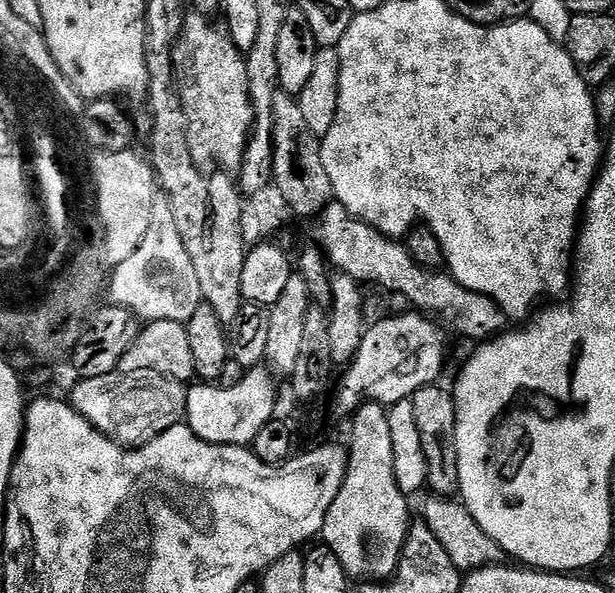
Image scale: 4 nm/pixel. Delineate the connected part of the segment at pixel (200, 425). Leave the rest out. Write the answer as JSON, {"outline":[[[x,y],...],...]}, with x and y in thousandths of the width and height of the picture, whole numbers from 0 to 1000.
{"outline":[[[423,619],[400,624],[392,646],[377,656],[343,646],[312,648],[304,659],[301,713],[322,737],[333,740],[333,747],[407,752],[418,740],[418,727],[449,702],[446,641],[433,621]]]}

